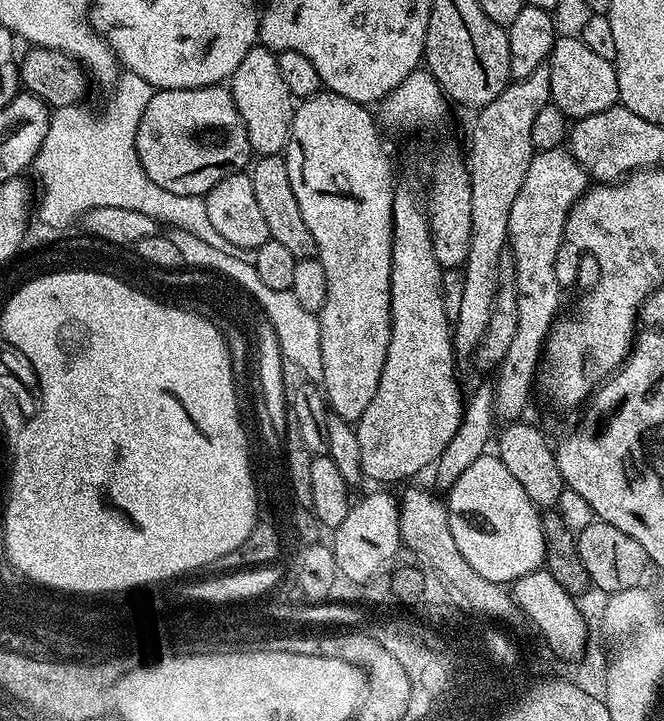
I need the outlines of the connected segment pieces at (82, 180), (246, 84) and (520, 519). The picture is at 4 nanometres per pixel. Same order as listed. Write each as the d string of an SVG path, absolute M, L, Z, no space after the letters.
M124 70L117 75L112 90L108 105L100 113L90 112L80 104L51 109L46 138L42 138L42 146L30 167L33 173L36 171L36 180L40 183L38 204L40 200L41 222L49 224L52 228L60 228L63 224L70 223L71 220L79 221L87 212L95 208L118 206L118 210L138 210L138 214L146 214L154 218L157 225L166 224L165 226L169 229L186 230L187 233L202 238L207 245L214 246L222 253L230 254L238 261L255 264L256 249L234 246L234 242L222 238L222 234L214 230L214 225L210 223L210 217L206 214L206 202L203 198L198 196L177 198L174 194L170 194L170 190L162 190L162 186L150 182L146 170L142 170L142 162L136 153L136 135L138 122L142 122L142 113L146 111L146 105L150 103L154 91L150 82L146 82L146 78L141 78L138 74Z
M252 48L250 54L238 62L238 70L234 70L230 77L234 106L238 106L238 114L246 126L252 151L257 157L281 155L290 138L294 98L278 70L276 57L277 53L271 48Z
M485 454L478 462L467 468L447 489L448 517L450 518L450 534L454 534L454 542L458 550L462 550L462 558L482 574L482 578L490 578L490 582L508 586L512 581L526 574L537 571L544 562L544 535L540 525L541 513L536 505L526 498L526 490L506 470L506 466L495 454Z

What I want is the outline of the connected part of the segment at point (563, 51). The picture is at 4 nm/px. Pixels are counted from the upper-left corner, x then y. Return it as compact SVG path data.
M559 37L546 63L550 70L551 103L558 105L565 116L579 118L617 107L620 95L615 63L594 54L594 50L578 38Z

